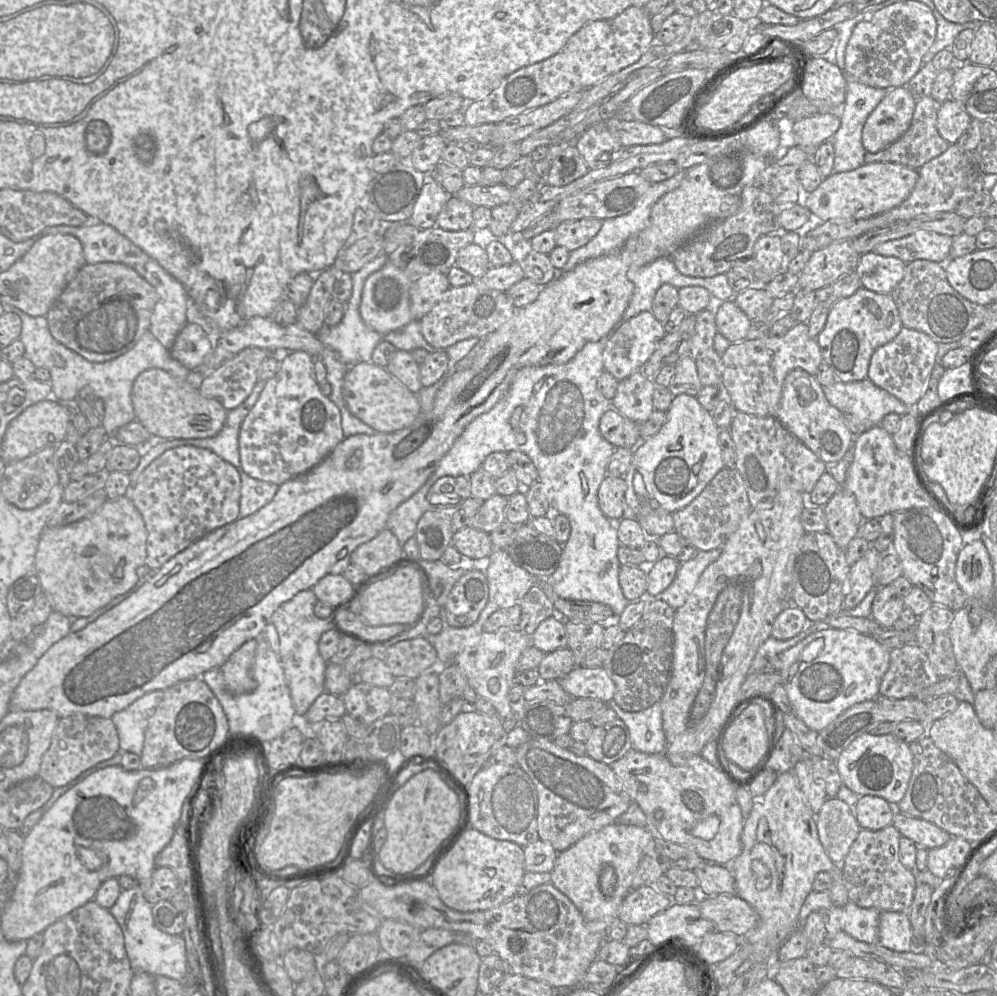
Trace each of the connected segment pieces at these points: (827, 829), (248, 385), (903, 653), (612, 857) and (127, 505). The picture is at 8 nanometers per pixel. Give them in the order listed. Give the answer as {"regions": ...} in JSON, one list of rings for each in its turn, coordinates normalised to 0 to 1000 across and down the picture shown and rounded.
{"regions":[[[[830,800],[818,817],[818,830],[822,845],[832,862],[844,868],[859,842],[863,829],[857,810],[846,803]]],[[[249,348],[205,378],[200,394],[219,402],[226,412],[233,412],[248,401],[259,383],[259,371],[274,351]]],[[[918,645],[893,653],[892,670],[882,697],[891,701],[919,700],[943,683],[930,657]]],[[[615,825],[600,834],[589,837],[567,854],[560,856],[553,876],[553,887],[574,905],[591,928],[593,936],[607,937],[607,945],[613,944],[610,943],[611,931],[617,923],[621,923],[622,910],[632,896],[632,888],[643,859],[656,838],[658,837],[650,830]]],[[[127,498],[106,502],[91,518],[60,529],[46,529],[35,558],[35,575],[53,613],[70,620],[92,617],[138,583],[137,570],[145,566],[147,533],[143,520]]]]}

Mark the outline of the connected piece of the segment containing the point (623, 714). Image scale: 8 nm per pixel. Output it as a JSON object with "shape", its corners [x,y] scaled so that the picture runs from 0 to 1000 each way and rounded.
{"shape":[[[616,702],[609,708],[630,730],[634,752],[648,757],[667,755],[668,740],[664,729],[662,704],[640,715],[625,713]]]}

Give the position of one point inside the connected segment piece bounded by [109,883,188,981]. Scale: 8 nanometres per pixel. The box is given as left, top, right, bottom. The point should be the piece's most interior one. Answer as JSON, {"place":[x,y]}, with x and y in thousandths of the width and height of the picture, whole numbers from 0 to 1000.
{"place":[150,954]}

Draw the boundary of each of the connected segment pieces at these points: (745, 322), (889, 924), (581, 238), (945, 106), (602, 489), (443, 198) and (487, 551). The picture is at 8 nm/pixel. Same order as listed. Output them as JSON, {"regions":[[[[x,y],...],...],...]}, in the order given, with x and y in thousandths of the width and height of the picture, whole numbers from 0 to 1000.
{"regions":[[[[734,300],[718,304],[716,309],[719,333],[730,340],[732,344],[747,341],[755,323],[740,308],[737,302]]],[[[884,916],[881,947],[899,956],[917,954],[915,932],[910,916]]],[[[598,219],[564,223],[557,229],[558,246],[574,253],[594,241],[602,232],[604,223]]],[[[956,99],[946,102],[941,111],[940,131],[954,146],[959,145],[975,121],[967,106]]],[[[609,477],[603,484],[600,494],[600,508],[603,514],[614,523],[627,520],[627,495],[629,486],[624,479]]],[[[428,180],[415,205],[410,223],[423,231],[437,227],[438,218],[452,197],[455,196],[449,195],[439,184]]],[[[467,528],[455,534],[452,546],[465,560],[487,563],[495,553],[490,536]]]]}

